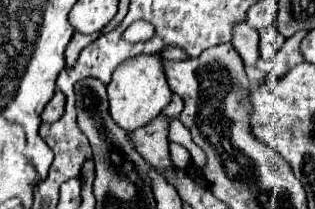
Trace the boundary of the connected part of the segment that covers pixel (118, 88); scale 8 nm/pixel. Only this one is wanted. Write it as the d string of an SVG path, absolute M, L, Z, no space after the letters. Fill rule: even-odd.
M150 54L144 58L128 60L124 66L118 66L112 74L112 80L108 84L108 112L112 114L112 120L126 132L138 130L152 122L162 108L170 102L170 88L164 78L164 70L160 66L160 54Z

